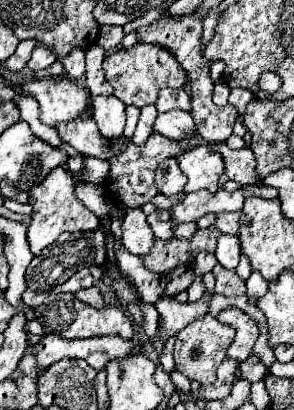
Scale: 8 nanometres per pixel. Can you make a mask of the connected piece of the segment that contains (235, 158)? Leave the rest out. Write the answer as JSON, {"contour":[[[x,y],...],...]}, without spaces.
{"contour":[[[225,143],[209,145],[213,151],[219,151],[225,161],[225,173],[229,179],[237,181],[239,185],[259,185],[263,183],[255,173],[255,157],[251,149],[233,151]]]}

